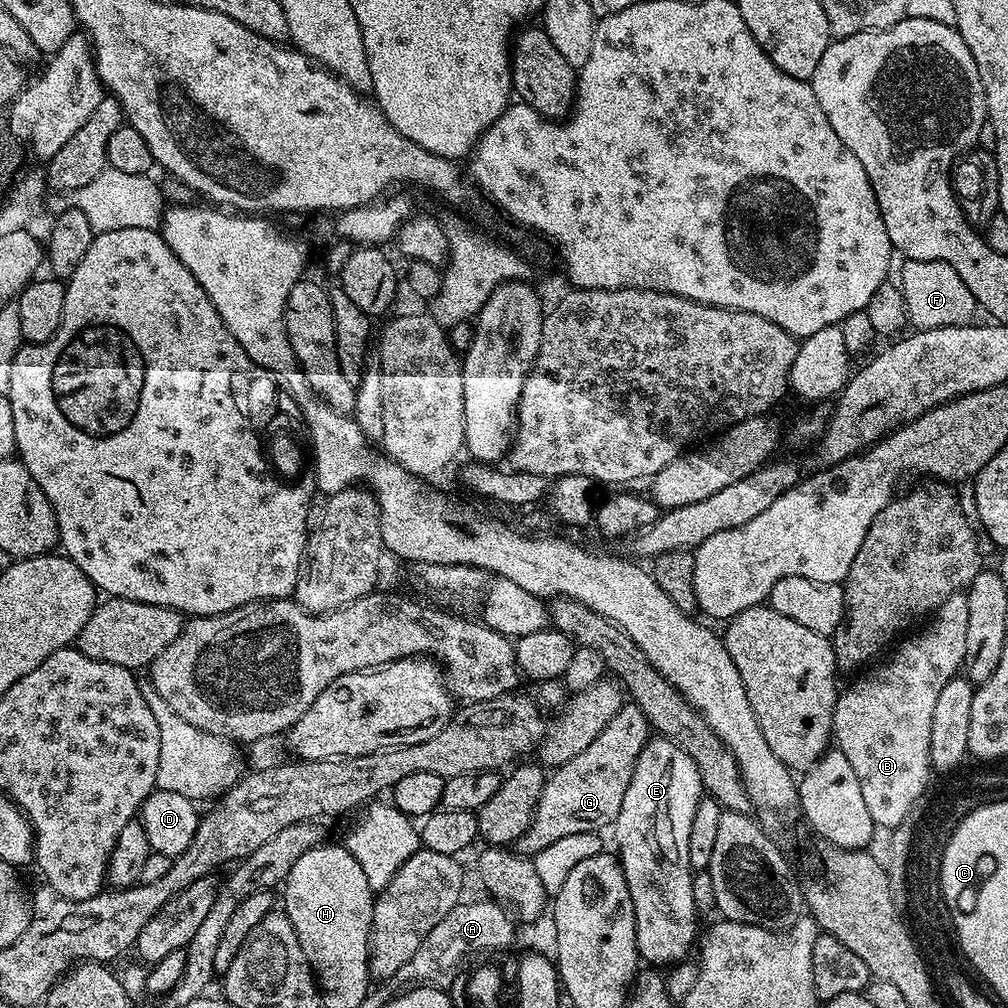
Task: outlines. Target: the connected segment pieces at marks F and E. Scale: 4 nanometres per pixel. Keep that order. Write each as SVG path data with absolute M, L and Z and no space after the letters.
M909 260L904 262L900 285L907 303L909 325L915 331L949 328L973 321L976 303L958 272L940 260Z
M648 739L642 754L638 754L630 786L626 786L626 798L622 798L622 810L618 810L614 831L616 844L620 847L618 859L626 874L626 886L630 886L630 898L634 902L636 949L640 951L641 961L652 966L678 963L691 948L693 951L698 940L698 913L692 885L694 869L690 862L690 830L704 795L704 783L694 758L690 758L690 754L686 754L686 750L679 748L672 740Z

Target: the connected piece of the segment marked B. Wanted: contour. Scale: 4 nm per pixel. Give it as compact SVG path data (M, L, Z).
M957 594L946 598L946 602L942 602L942 606L931 619L916 630L921 632L913 631L905 635L891 649L892 657L885 664L864 670L869 672L861 671L859 673L861 676L845 692L843 689L837 695L832 723L834 744L850 761L850 767L858 777L858 786L862 789L862 798L870 809L870 818L878 827L897 828L910 814L911 808L925 799L924 791L928 788L928 779L934 776L930 762L930 722L934 722L934 705L938 702L942 686L946 686L946 682L953 680L963 669L966 654L966 625L969 619L967 595Z

